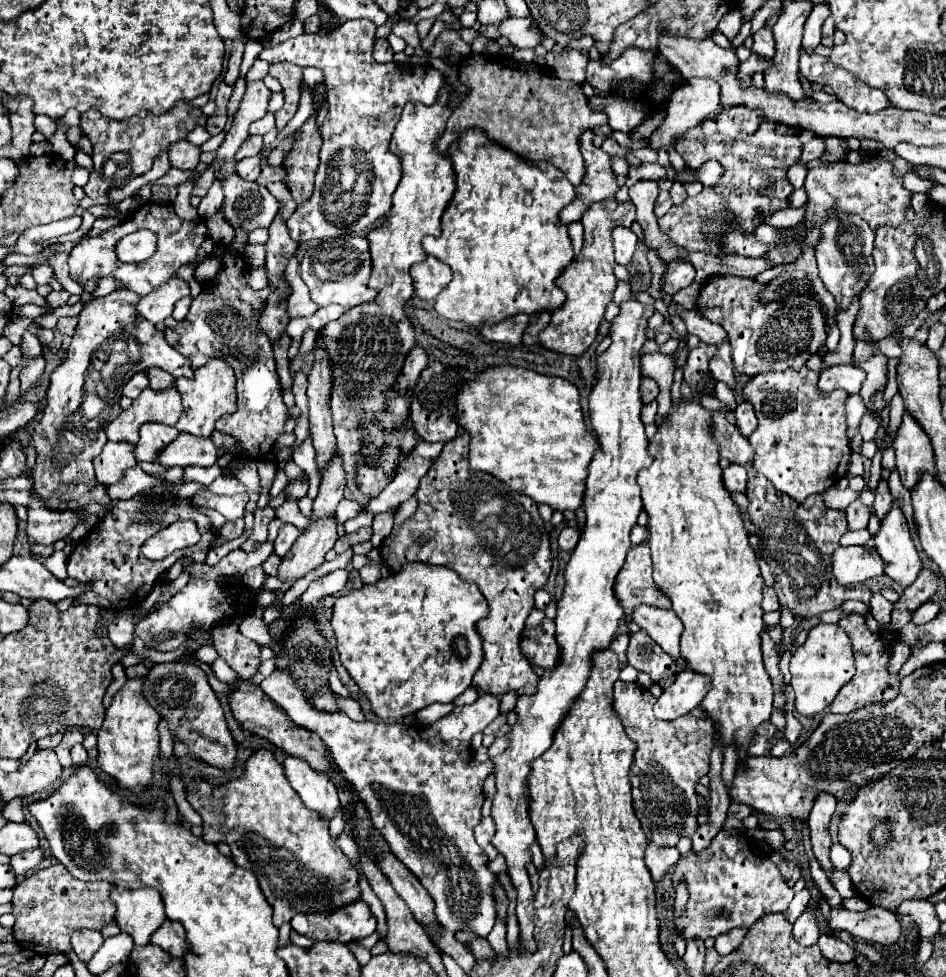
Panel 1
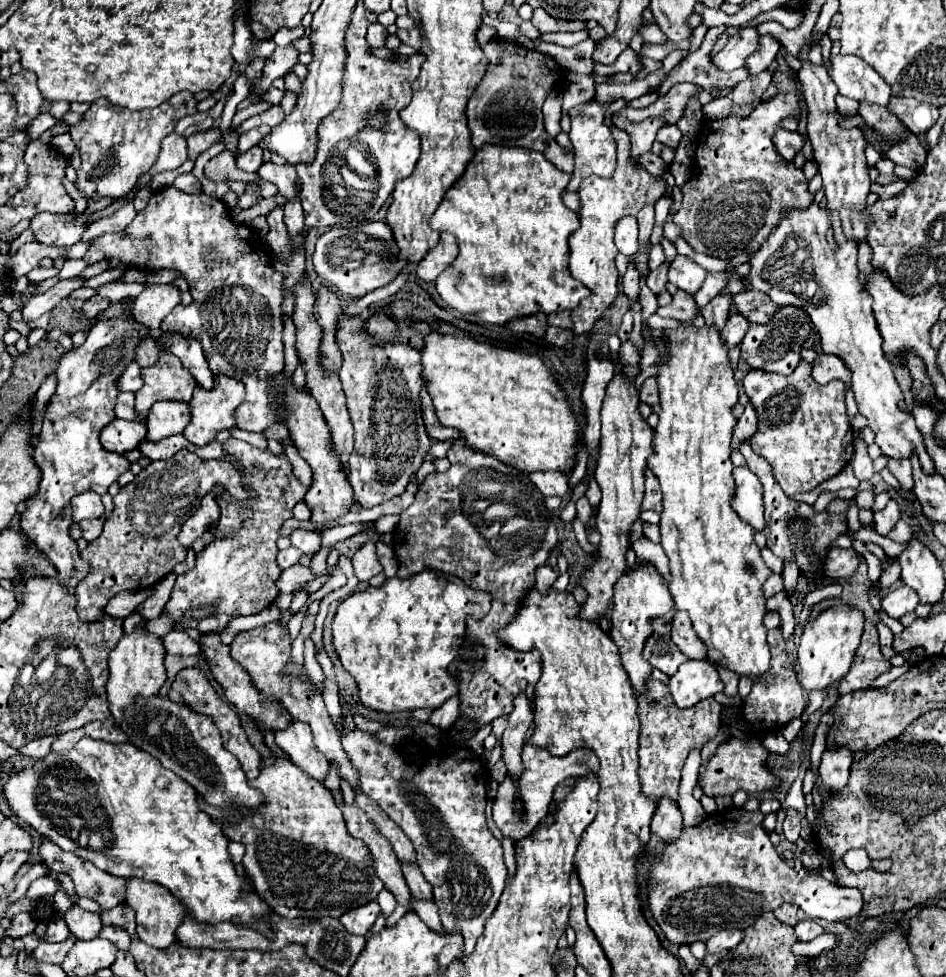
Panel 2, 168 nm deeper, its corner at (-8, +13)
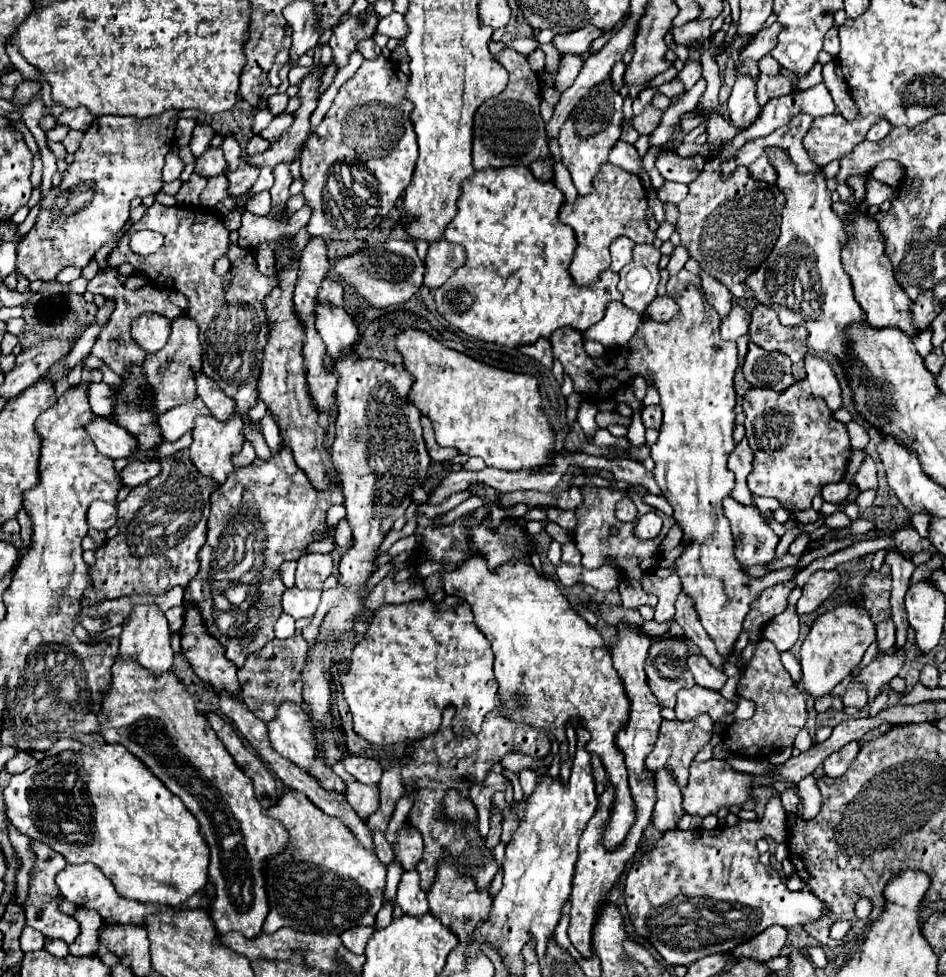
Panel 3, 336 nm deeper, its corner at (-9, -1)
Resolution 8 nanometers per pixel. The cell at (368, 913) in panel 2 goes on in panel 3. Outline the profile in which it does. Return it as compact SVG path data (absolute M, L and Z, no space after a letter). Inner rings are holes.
M355 926L355 928L349 928L347 932L343 932L343 934L341 934L341 940L343 940L343 944L345 944L351 952L363 954L365 944L367 944L367 940L371 938L373 932L375 932L373 926Z

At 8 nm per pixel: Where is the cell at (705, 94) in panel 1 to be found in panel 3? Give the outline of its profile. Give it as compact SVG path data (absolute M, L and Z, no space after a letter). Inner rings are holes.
M775 22L771 28L761 30L761 32L741 50L739 60L741 60L741 62L745 62L745 60L755 60L755 62L759 62L765 54L769 54L769 52L775 48L775 44L777 44L777 32L779 32L777 22Z

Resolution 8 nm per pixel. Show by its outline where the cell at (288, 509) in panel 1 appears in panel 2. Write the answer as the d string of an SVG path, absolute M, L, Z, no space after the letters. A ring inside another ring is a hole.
M284 440L284 442L280 442L280 444L284 446L284 452L286 452L286 456L290 458L292 466L294 466L294 474L296 474L296 478L298 478L302 484L310 486L310 482L312 482L312 472L310 472L310 468L308 468L308 464L300 458L298 450L294 448L294 444L288 442L288 440Z

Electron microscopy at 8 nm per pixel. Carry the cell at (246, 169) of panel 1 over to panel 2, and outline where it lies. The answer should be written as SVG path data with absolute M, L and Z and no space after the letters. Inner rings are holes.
M254 146L244 154L236 154L236 166L244 172L256 172L262 164L262 148Z

